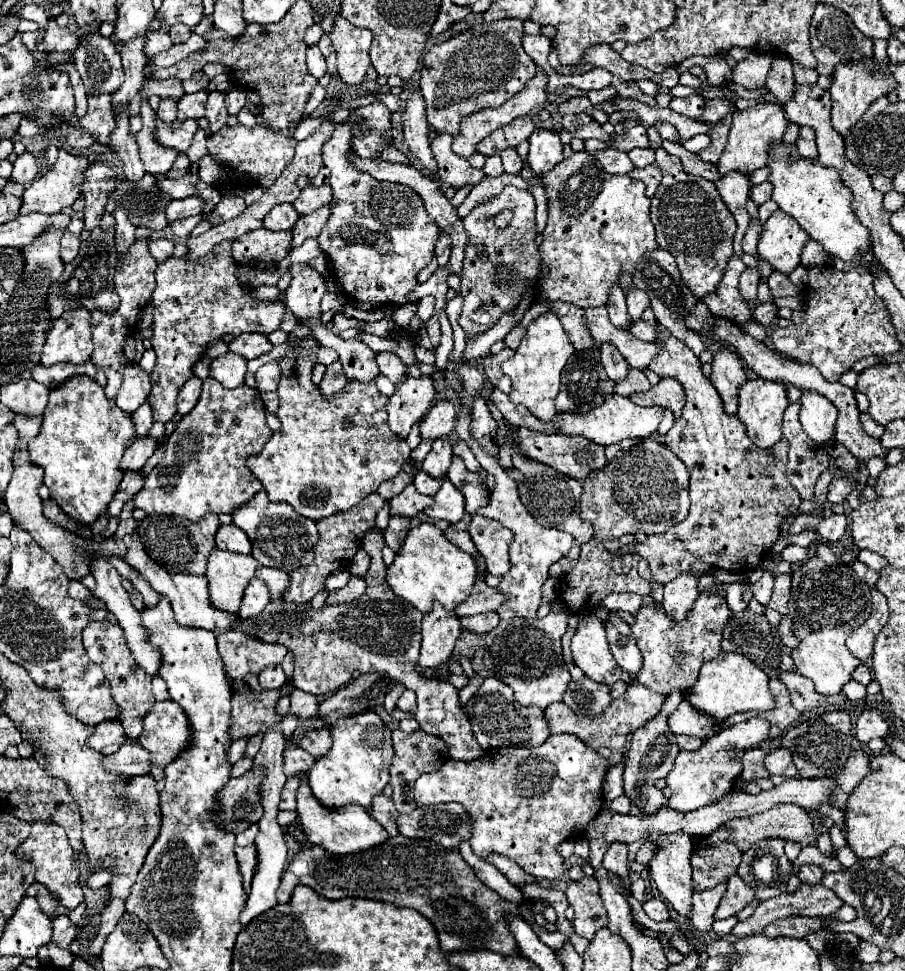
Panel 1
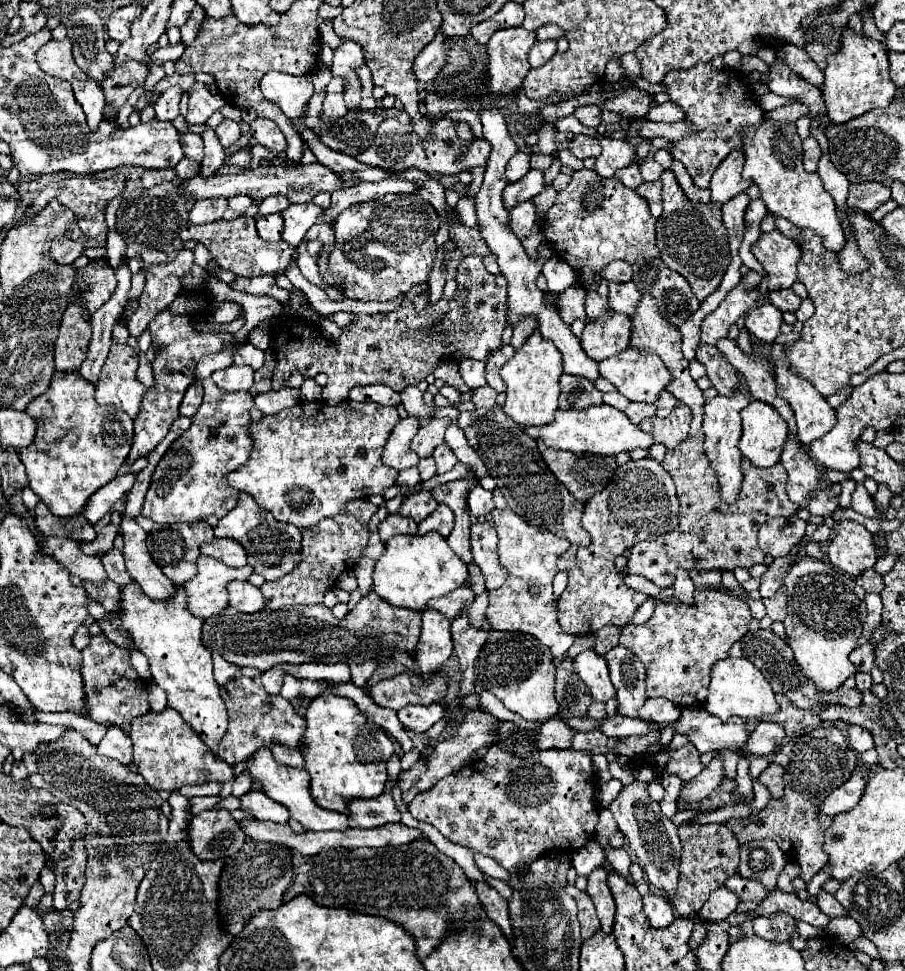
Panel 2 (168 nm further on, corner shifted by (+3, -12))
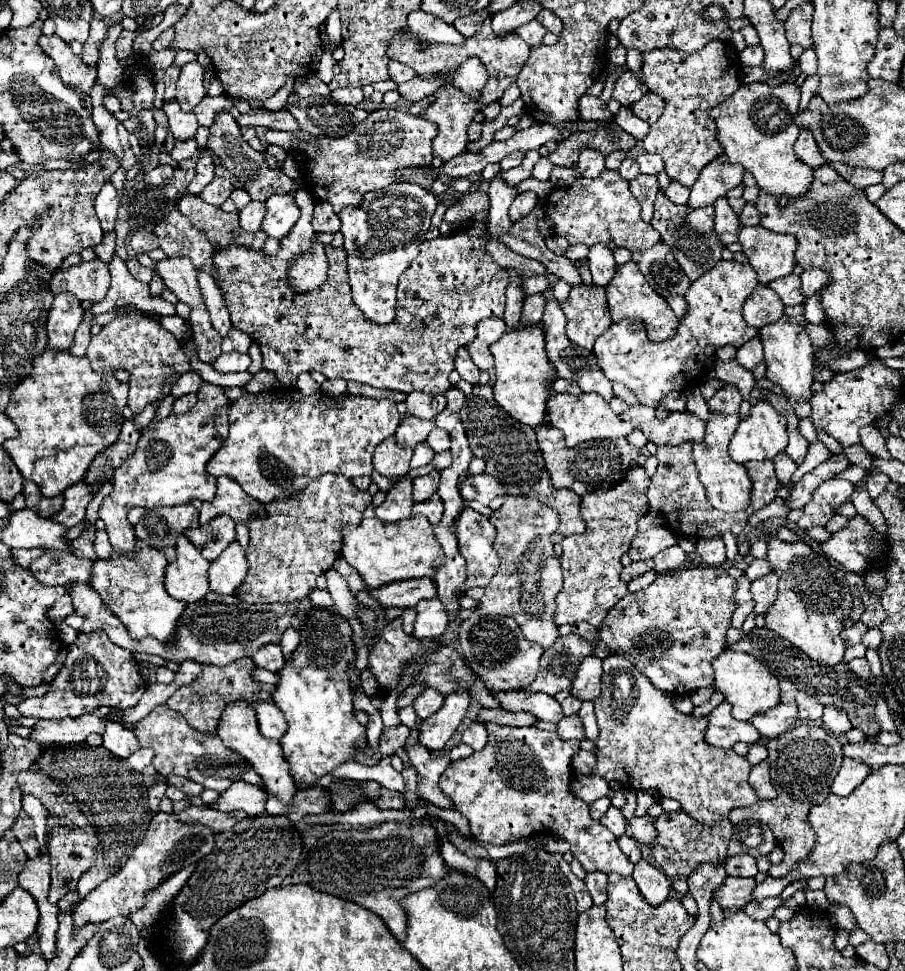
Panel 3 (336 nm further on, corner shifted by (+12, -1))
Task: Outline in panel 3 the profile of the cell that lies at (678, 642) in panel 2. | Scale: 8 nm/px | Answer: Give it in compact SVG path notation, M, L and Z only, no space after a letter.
M696 567L658 575L652 585L638 593L628 593L608 611L608 617L600 625L600 637L610 649L624 653L656 689L672 695L690 695L714 681L710 661L726 647L726 631L730 629L730 619L736 611L734 595L736 579L732 579L724 567Z

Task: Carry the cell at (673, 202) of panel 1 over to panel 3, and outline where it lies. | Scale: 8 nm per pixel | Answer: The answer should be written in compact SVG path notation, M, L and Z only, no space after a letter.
M660 189L656 197L656 211L650 223L658 229L658 233L662 235L662 243L666 243L672 249L672 255L676 257L678 265L684 269L692 283L720 261L724 245L714 231L714 207L692 209L688 205L672 205L672 201L664 197L664 189Z

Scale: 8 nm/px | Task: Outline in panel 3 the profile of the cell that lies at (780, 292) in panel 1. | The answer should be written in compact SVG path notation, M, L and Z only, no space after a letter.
M788 275L788 277L776 279L776 281L768 283L768 287L780 295L784 305L802 305L804 303L804 297L800 293L800 277L798 275Z

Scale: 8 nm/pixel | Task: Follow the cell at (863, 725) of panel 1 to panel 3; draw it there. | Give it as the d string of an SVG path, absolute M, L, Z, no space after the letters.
M824 707L824 727L830 729L834 735L846 735L852 729L852 723L846 715L846 711L840 711L836 707Z

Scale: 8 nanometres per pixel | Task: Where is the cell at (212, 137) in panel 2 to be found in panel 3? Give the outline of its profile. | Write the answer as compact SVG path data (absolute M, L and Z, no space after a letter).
M202 147L202 149L198 149L198 153L200 153L200 157L198 157L198 163L194 167L196 175L194 175L192 183L188 185L188 193L192 193L192 195L198 195L214 179L212 151L208 147Z

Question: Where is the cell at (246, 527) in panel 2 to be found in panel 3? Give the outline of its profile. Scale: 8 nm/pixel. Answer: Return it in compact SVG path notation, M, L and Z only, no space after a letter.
M218 477L216 497L210 503L202 503L200 523L208 523L212 517L218 517L220 513L232 517L234 523L248 525L252 517L264 515L264 507L254 497L248 497L248 493L244 493L240 485L236 485L236 481L232 481L230 477Z

